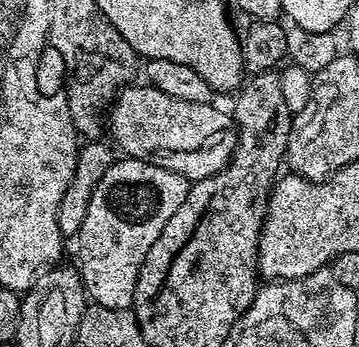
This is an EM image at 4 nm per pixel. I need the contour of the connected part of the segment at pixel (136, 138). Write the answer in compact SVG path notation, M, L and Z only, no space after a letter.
M133 82L122 88L112 101L107 113L107 132L113 135L112 143L118 149L121 147L126 157L163 166L163 170L171 170L190 182L202 180L225 167L233 156L233 148L237 145L237 130L232 115L226 109L224 112L215 105L213 102L183 102L171 98L171 94L163 94L163 90L155 90L147 83Z

